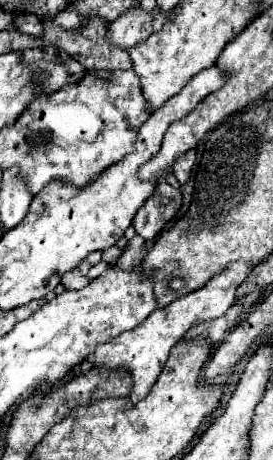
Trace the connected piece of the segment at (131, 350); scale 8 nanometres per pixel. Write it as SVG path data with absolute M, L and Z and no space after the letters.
M235 261L233 265L227 265L221 273L217 273L217 277L209 279L205 287L169 303L167 307L155 309L141 325L137 325L131 331L121 333L119 337L111 339L105 345L99 345L97 351L93 353L93 365L95 367L107 367L107 369L125 369L131 371L133 377L133 389L129 395L129 405L139 403L155 385L165 361L169 359L169 351L171 347L197 323L201 321L209 321L209 319L217 319L221 315L225 315L225 311L235 303L235 291L237 287L247 279L247 275L251 273L253 265L249 265L247 261Z

